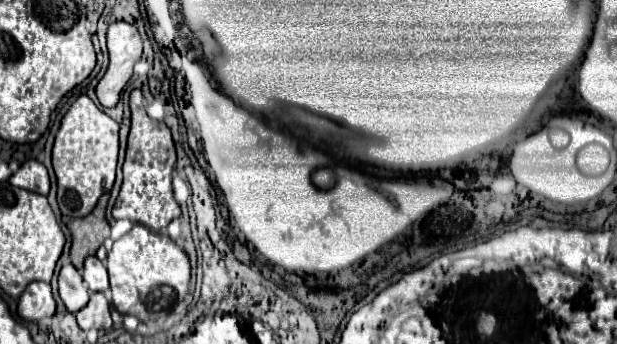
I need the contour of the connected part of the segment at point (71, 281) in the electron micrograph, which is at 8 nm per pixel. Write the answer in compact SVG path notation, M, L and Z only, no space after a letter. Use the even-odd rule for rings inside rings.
M64 263L62 269L60 269L60 275L58 275L58 295L60 295L62 303L66 305L66 309L70 313L80 311L88 303L88 299L90 299L88 287L86 287L82 275L74 269L72 263Z

